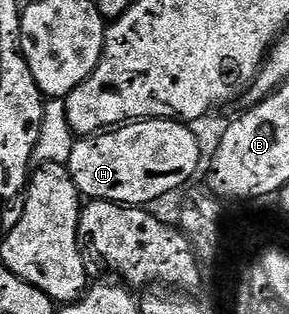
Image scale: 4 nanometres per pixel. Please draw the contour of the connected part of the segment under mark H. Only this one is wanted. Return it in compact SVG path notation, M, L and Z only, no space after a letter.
M144 118L100 134L78 138L67 168L77 189L88 200L147 207L151 202L183 186L198 171L202 163L198 137L186 122L176 118Z

